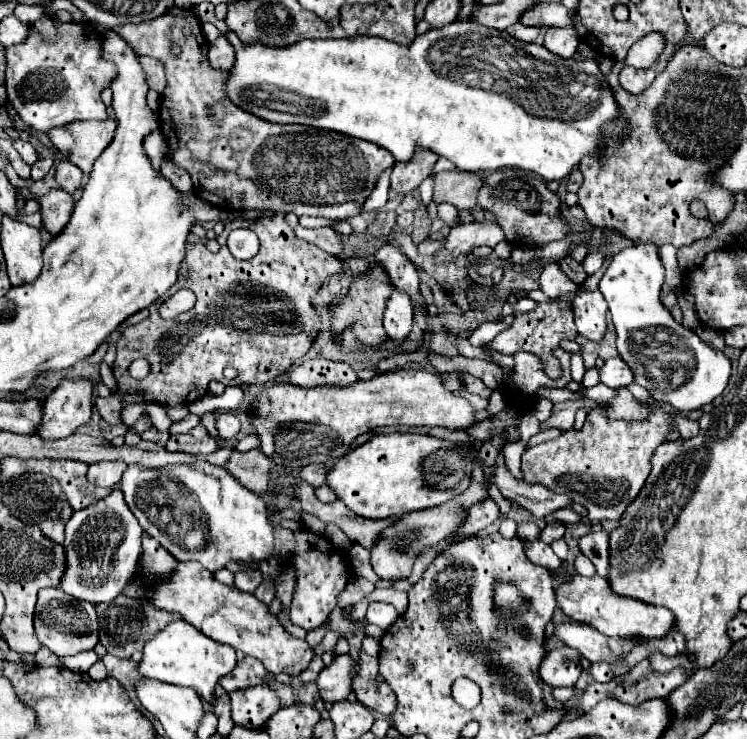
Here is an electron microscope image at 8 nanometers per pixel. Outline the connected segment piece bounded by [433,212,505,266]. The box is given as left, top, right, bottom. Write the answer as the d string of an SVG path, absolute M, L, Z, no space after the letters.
M485 212L485 218L487 220L483 224L471 222L471 224L461 224L457 228L451 228L449 236L443 240L445 242L443 248L433 254L435 266L447 264L447 262L459 258L461 254L469 254L477 246L495 248L501 240L505 240L505 234L499 228L499 224L495 222L493 214Z

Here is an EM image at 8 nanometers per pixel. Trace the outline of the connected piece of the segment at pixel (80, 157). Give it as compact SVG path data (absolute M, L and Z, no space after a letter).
M83 120L47 132L51 144L79 170L91 172L95 158L109 146L115 132L115 120Z

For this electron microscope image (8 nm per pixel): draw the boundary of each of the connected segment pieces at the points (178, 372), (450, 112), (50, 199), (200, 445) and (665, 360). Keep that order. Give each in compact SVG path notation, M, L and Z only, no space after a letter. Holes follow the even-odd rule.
M259 212L249 220L235 220L225 226L217 236L217 242L221 246L217 254L211 254L203 244L189 244L179 270L179 280L171 286L171 292L151 304L151 316L147 320L123 330L117 340L117 358L113 366L119 392L109 398L97 398L95 402L105 422L121 422L121 394L135 392L137 388L147 390L147 400L155 404L179 406L205 396L211 380L223 382L225 386L271 382L279 372L283 374L293 364L301 362L323 330L321 318L313 308L313 296L323 280L347 270L339 258L299 240L283 212L275 212L271 220L259 218ZM235 228L251 228L259 236L261 248L251 260L237 260L229 252L225 240ZM177 288L195 292L197 302L175 320L163 320L157 310L165 298L177 292ZM137 358L145 358L151 364L149 376L141 382L133 380L127 372L129 364ZM227 366L237 370L237 378L227 380L223 376Z
M469 20L453 22L453 24L439 28L439 30L427 30L423 36L417 36L415 42L409 44L409 46L399 46L399 44L383 40L383 38L355 36L355 38L343 38L343 40L301 40L299 44L291 44L291 46L285 46L285 48L273 48L273 46L265 46L265 44L243 44L234 32L223 33L211 23L203 23L202 30L209 43L216 40L218 36L224 35L227 36L235 49L235 64L229 70L229 78L227 78L227 84L225 84L227 98L235 106L239 106L239 108L243 108L243 110L247 110L247 112L251 112L251 114L267 120L267 122L273 122L273 124L303 124L303 126L335 130L335 132L341 132L341 134L347 134L347 136L353 136L353 138L375 142L375 144L387 148L395 156L395 160L399 160L399 162L409 160L413 156L413 150L417 146L421 146L421 148L431 148L435 154L449 158L459 170L465 170L465 172L523 168L523 170L529 170L533 174L539 174L547 182L549 180L561 180L581 162L583 156L597 158L597 148L601 144L601 130L609 120L613 120L619 114L619 108L617 108L613 94L611 94L611 88L607 86L607 80L601 74L595 60L583 60L583 62L565 60L561 56L551 54L545 46L515 40L507 32L499 32L495 28L479 26L479 24L469 22Z
M53 188L49 190L47 196L39 198L39 204L41 204L41 214L43 214L43 228L51 232L53 236L57 236L71 216L71 210L73 210L71 194L59 188L57 190Z
M199 424L187 434L175 434L169 438L167 446L169 452L185 452L185 454L211 454L217 450L217 442L207 434L205 426Z
M639 242L615 254L599 282L599 290L613 316L619 356L635 372L635 382L647 388L655 400L669 402L679 412L691 412L713 402L725 390L731 362L723 352L701 342L693 330L677 324L663 308L659 296L665 270L657 250L657 244Z

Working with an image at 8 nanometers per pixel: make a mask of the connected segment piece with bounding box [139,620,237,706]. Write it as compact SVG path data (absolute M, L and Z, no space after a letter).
M177 620L171 622L163 632L159 632L155 638L151 638L145 644L143 660L139 664L139 674L169 684L195 688L209 706L215 706L215 684L221 676L231 672L235 664L237 658L233 648L223 648L223 644L211 640L195 626L187 624L185 620Z

